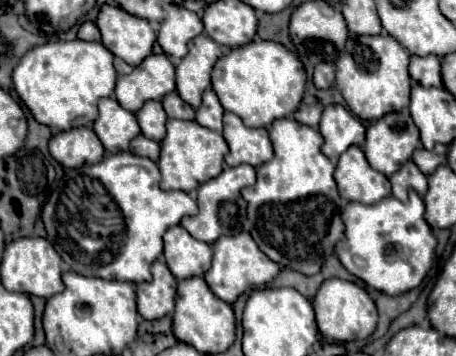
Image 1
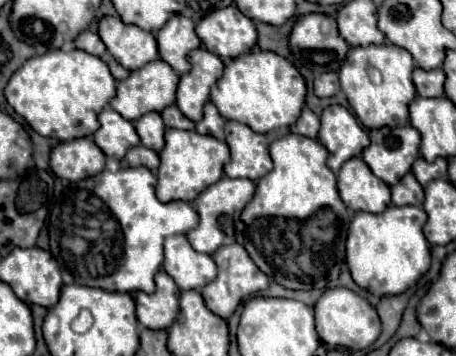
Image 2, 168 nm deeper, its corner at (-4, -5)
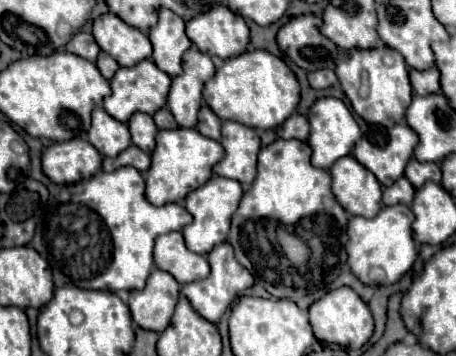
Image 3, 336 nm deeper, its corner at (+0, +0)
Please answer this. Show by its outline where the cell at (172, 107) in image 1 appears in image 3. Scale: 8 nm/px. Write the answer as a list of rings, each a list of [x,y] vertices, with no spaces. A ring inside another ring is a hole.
[[[162,108],[162,110],[158,110],[154,116],[154,122],[156,122],[156,126],[162,130],[162,128],[176,128],[178,124],[174,122],[174,116],[170,114],[170,110],[168,108]]]

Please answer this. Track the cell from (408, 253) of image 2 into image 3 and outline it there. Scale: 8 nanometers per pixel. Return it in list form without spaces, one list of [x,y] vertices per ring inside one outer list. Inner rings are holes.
[[[382,206],[378,216],[370,220],[354,216],[348,222],[348,266],[360,282],[368,286],[394,284],[412,268],[416,260],[416,244],[410,234],[410,222],[414,222],[414,214],[410,214],[408,206]]]

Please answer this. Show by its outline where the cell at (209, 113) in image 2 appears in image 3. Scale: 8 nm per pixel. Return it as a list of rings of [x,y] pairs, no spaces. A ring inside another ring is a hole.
[[[202,106],[198,112],[196,130],[212,140],[220,140],[220,118],[208,106]]]

